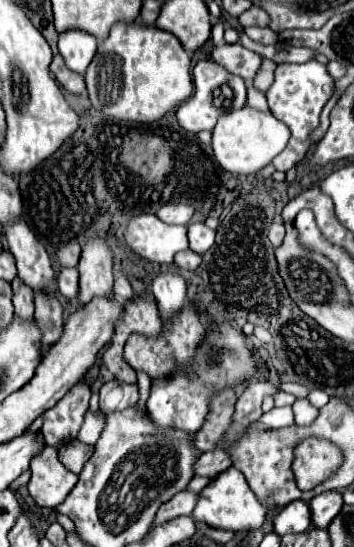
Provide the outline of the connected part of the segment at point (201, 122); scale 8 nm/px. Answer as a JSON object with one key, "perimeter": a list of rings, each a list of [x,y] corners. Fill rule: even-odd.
{"perimeter":[[[200,60],[196,66],[194,66],[194,70],[192,70],[192,78],[194,78],[194,92],[192,92],[192,96],[186,100],[186,102],[182,102],[180,106],[178,106],[178,110],[176,110],[176,118],[178,118],[178,124],[184,128],[184,130],[188,130],[188,132],[194,132],[194,134],[198,134],[200,130],[212,130],[214,126],[216,126],[216,120],[218,120],[218,116],[224,112],[222,108],[216,108],[214,106],[214,90],[216,88],[220,88],[222,84],[228,84],[230,88],[232,88],[232,108],[242,108],[244,106],[244,102],[246,102],[246,86],[244,86],[244,80],[240,78],[240,76],[234,76],[234,74],[230,74],[228,70],[224,70],[220,64],[216,64],[216,62],[212,62],[212,60]]]}

